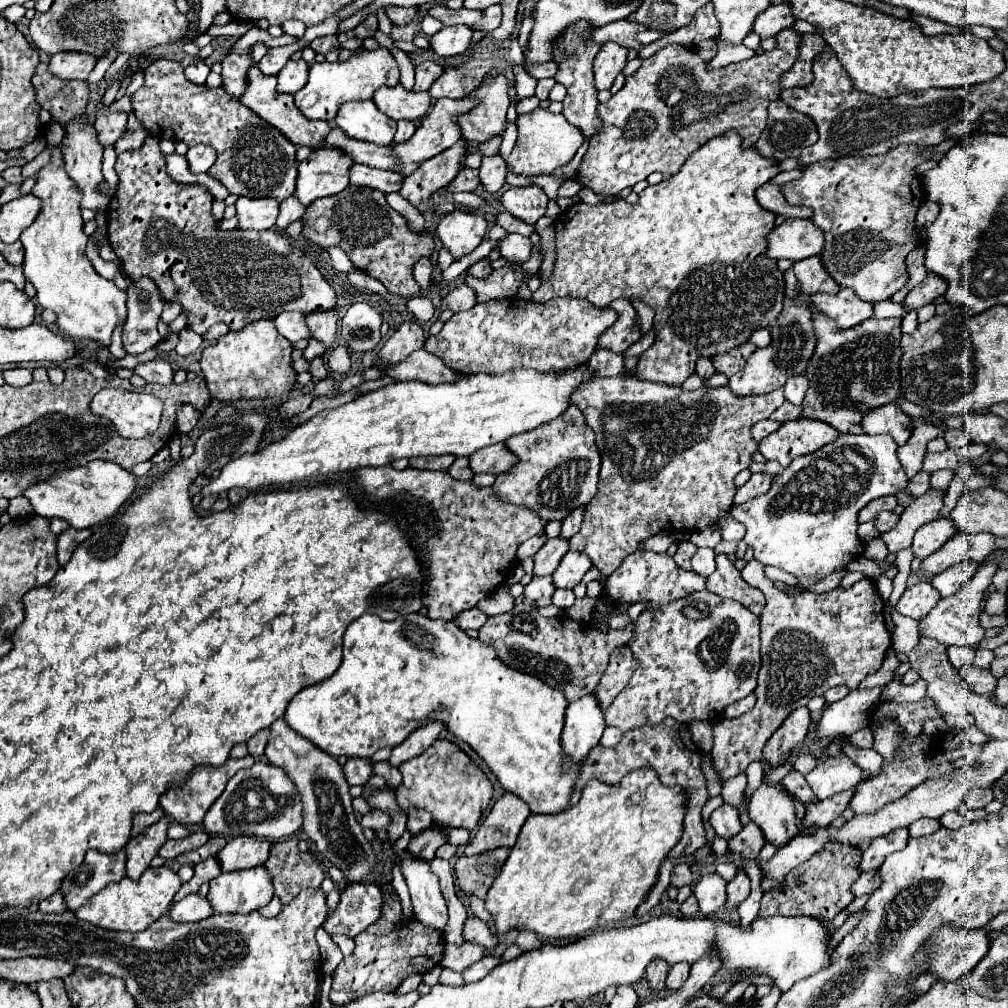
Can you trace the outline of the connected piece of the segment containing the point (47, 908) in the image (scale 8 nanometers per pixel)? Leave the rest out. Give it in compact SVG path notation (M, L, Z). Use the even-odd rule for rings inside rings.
M54 893L50 897L46 897L46 901L40 903L40 911L42 913L58 913L58 911L64 911L66 905L64 905L64 899L60 893Z

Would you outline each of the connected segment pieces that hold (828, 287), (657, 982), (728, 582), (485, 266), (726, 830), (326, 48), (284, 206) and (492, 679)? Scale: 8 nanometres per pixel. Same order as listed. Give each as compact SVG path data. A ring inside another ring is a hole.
M818 255L794 263L794 271L796 271L800 291L804 295L816 295L816 293L832 295L840 289L838 283L824 271Z
M654 961L654 965L648 967L646 971L646 979L648 979L648 985L654 993L662 993L666 987L664 987L664 979L666 979L666 973L668 973L668 965L664 961Z
M726 555L716 557L716 571L706 579L706 589L720 597L728 597L728 599L742 603L754 615L760 615L760 611L766 603L762 591L756 587L750 587L740 577L740 571L730 563L730 559Z
M484 257L484 259L476 261L474 265L470 265L466 273L472 275L472 277L478 277L478 279L484 279L484 277L488 277L492 273L492 261L488 257Z
M726 803L720 805L714 811L714 815L710 815L710 825L714 827L716 835L722 839L730 839L732 835L736 835L742 829L738 811L734 811L732 807L726 807Z
M318 37L318 39L314 39L314 41L310 43L310 47L312 47L316 53L322 53L322 55L326 55L326 53L330 53L330 51L338 49L338 41L336 41L336 37L332 37L332 39Z
M296 197L284 199L284 201L280 203L280 215L278 215L278 221L276 221L276 229L278 229L280 233L284 233L284 229L286 229L290 223L298 221L298 219L304 215L304 211L306 211L306 207L304 207Z
M366 613L350 623L344 633L344 659L338 671L326 681L310 685L294 695L284 719L298 735L334 757L372 757L372 749L378 751L402 743L426 719L434 717L440 709L448 709L450 731L472 745L506 791L524 799L532 813L560 813L570 805L578 771L582 769L582 763L570 761L562 751L560 737L566 707L568 701L562 691L548 687L536 677L506 667L490 647L478 639L470 639L450 621L430 619L420 613L382 621Z

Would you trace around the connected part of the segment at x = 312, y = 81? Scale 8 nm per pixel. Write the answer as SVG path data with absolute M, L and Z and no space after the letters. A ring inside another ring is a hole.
M384 47L374 51L358 51L344 63L314 63L310 67L308 83L294 95L296 107L302 111L302 115L312 115L308 119L322 119L326 123L334 121L334 115L338 107L346 101L358 101L358 99L372 99L374 91L382 85L394 87L398 85L398 65L392 53Z

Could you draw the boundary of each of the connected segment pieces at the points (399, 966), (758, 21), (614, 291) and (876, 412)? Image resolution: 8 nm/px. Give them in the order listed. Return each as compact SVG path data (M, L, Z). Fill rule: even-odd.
M384 889L384 907L382 907L382 917L370 925L366 931L354 937L356 949L354 955L344 959L336 971L334 971L334 981L332 981L332 993L330 1001L332 1003L348 1003L360 995L374 993L374 991L396 991L396 987L402 983L402 979L410 973L426 973L434 965L440 963L442 959L442 935L438 931L432 931L430 927L424 927L418 921L410 921L400 925L402 909L398 897L390 897L388 891Z
M782 3L782 5L770 5L766 11L762 11L762 15L758 15L754 19L754 27L752 31L758 33L762 39L768 39L772 35L778 35L778 31L792 27L794 17L790 13L790 5Z
M736 131L710 139L700 151L692 153L684 167L670 179L646 187L636 205L618 197L612 203L574 203L554 223L556 261L552 275L542 279L532 301L552 297L584 297L596 307L608 307L616 297L642 299L656 313L656 339L638 359L632 377L682 385L692 373L698 355L712 357L730 351L750 339L756 329L770 327L784 307L784 277L778 261L764 257L766 235L774 229L776 215L762 209L754 191L778 175L774 159L764 159L754 147L742 149Z
M894 403L868 411L862 417L862 429L864 433L870 433L870 435L886 433L896 441L896 445L904 445L912 433L910 417L902 413Z

